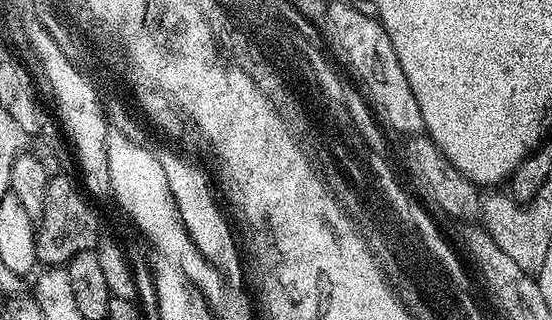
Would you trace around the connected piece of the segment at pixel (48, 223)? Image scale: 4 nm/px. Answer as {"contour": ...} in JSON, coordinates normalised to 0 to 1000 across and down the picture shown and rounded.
{"contour":[[[94,541],[87,553],[78,656],[67,675],[63,722],[63,803],[80,834],[114,831],[132,800],[139,800],[139,788],[172,781],[183,753],[179,681],[165,659],[167,634],[138,581],[121,544]]]}

